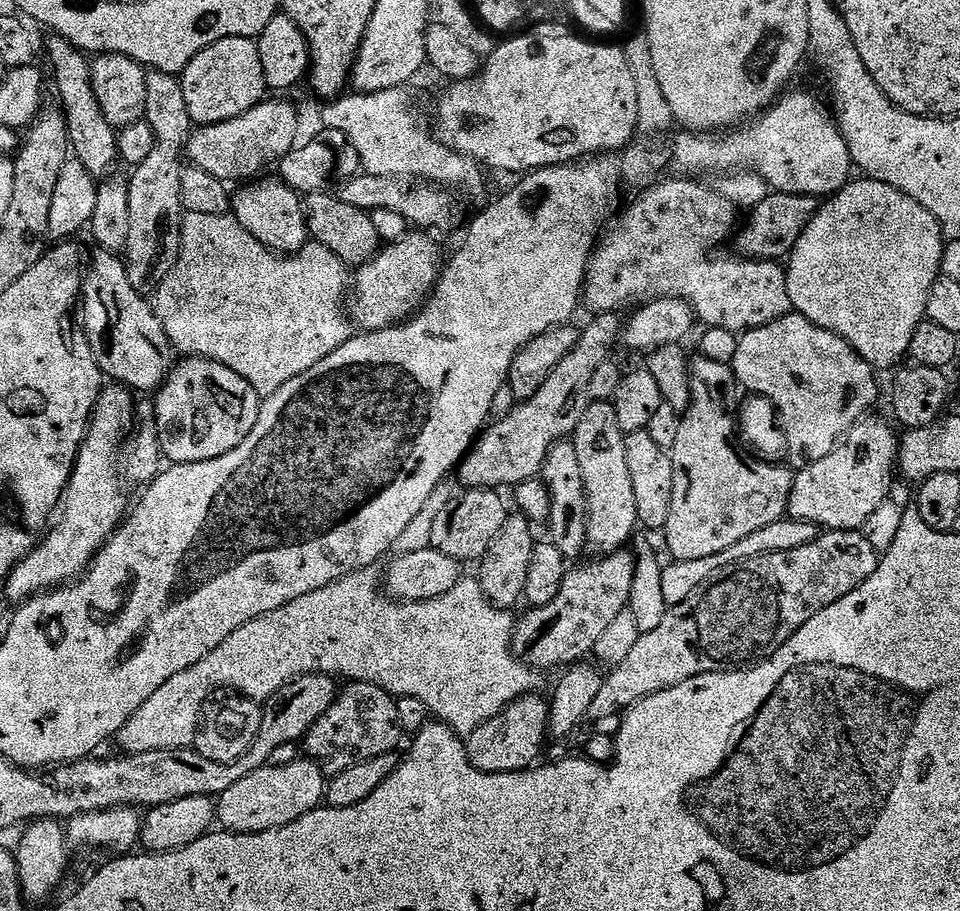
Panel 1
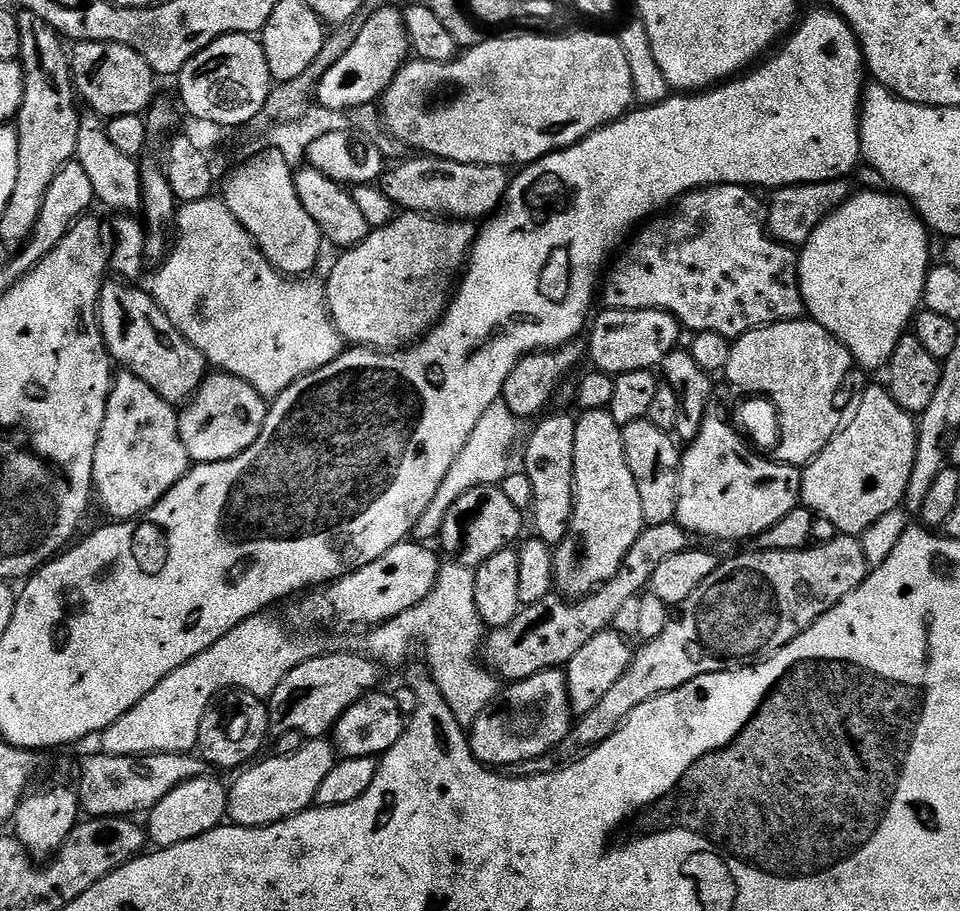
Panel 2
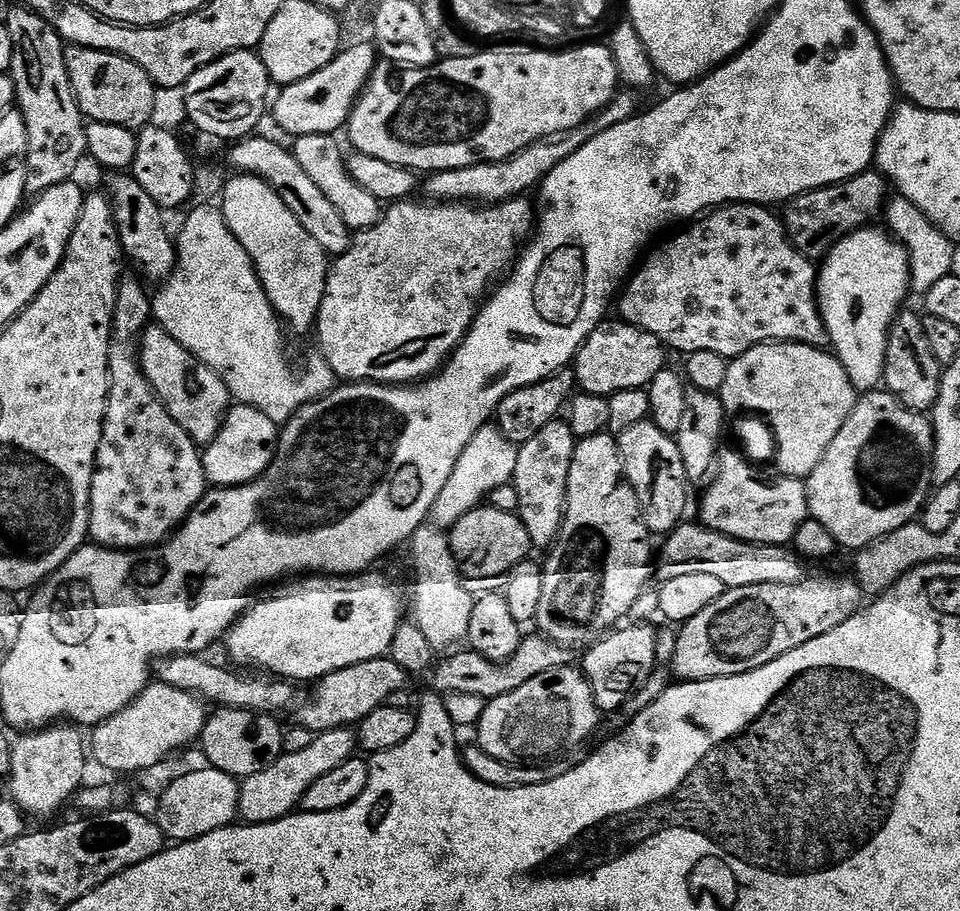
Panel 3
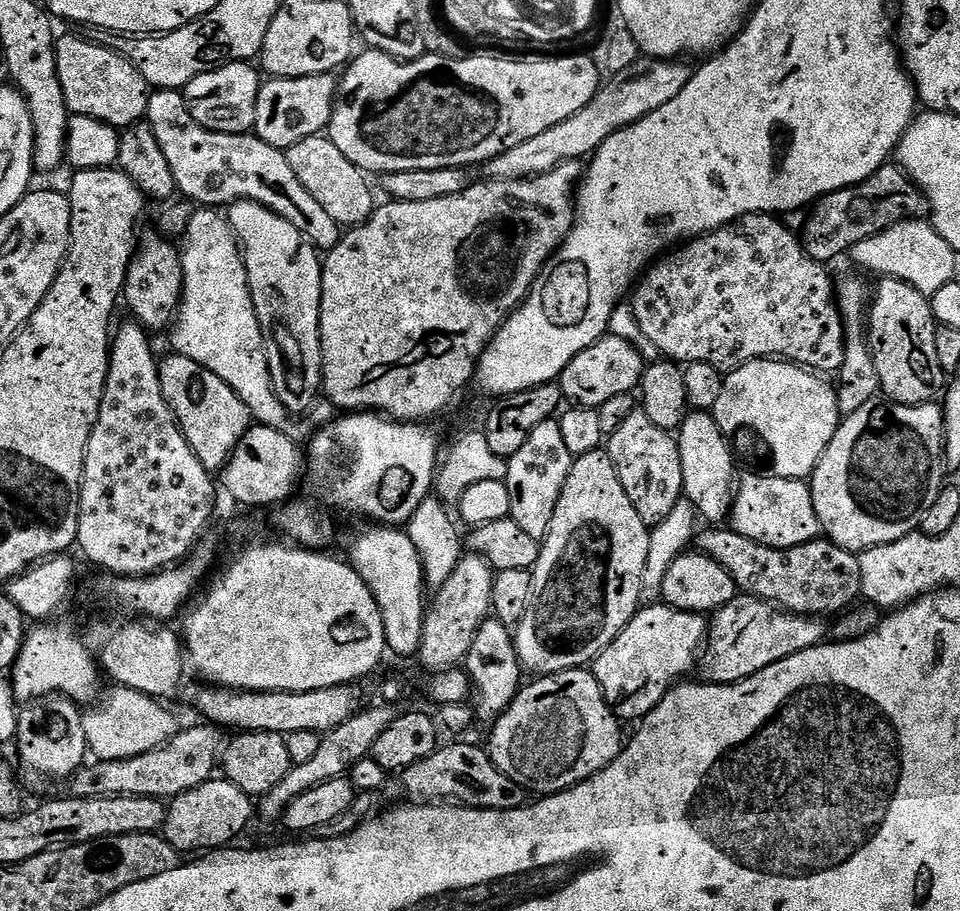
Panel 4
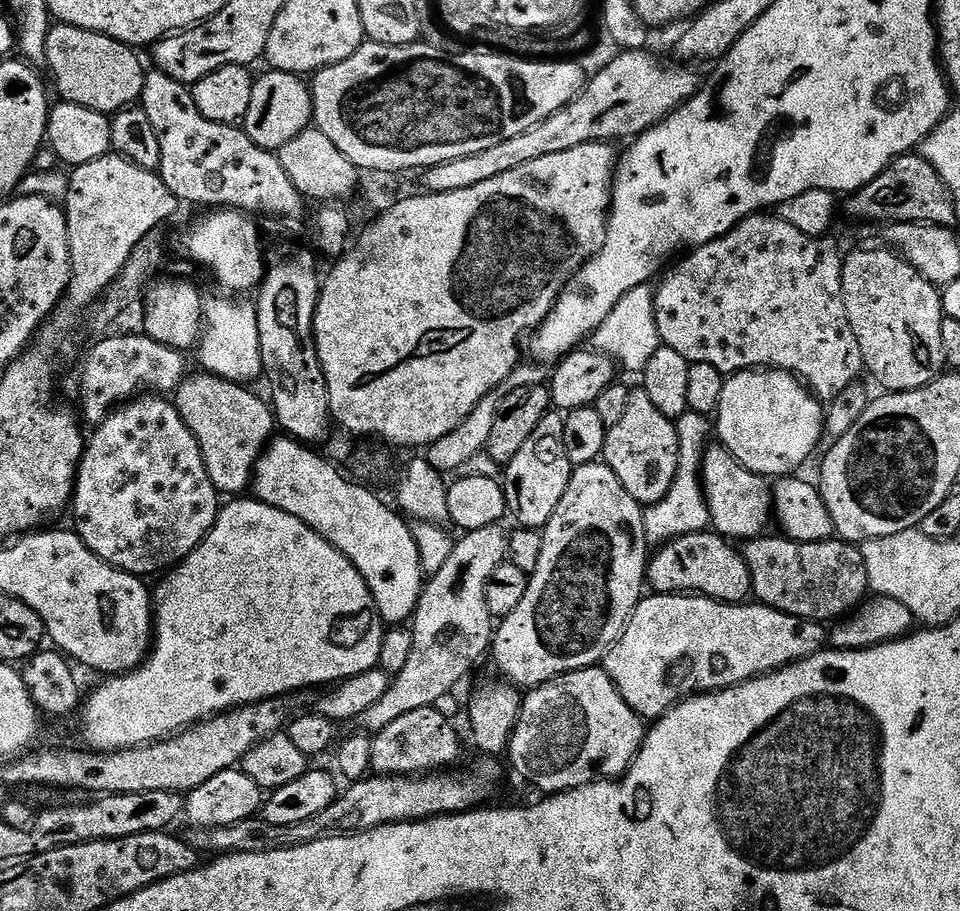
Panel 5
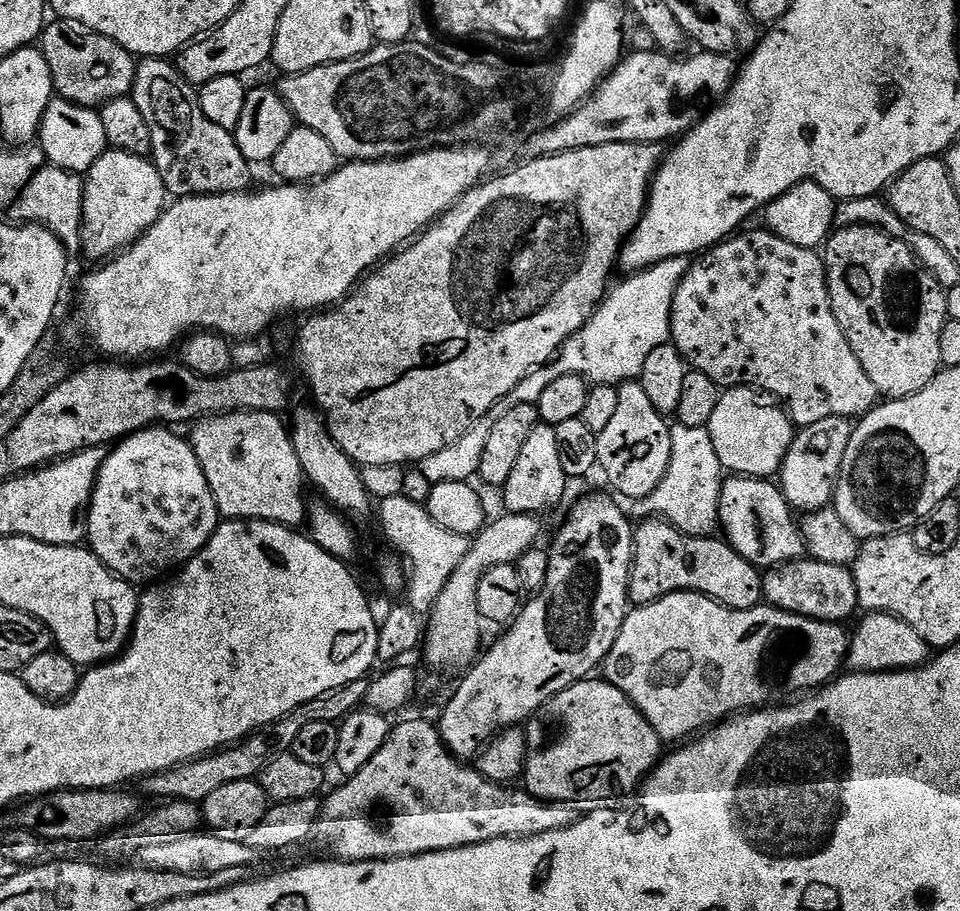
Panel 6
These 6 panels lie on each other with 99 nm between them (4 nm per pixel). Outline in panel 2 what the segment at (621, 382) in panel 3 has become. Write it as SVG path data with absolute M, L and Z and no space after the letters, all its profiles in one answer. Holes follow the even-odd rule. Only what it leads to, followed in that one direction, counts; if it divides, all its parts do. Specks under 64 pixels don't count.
M657 308L650 310L626 310L625 312L601 311L601 316L591 321L587 333L587 359L591 367L610 377L630 374L630 370L656 370L663 365L664 359L677 351L682 333L682 325L669 312Z

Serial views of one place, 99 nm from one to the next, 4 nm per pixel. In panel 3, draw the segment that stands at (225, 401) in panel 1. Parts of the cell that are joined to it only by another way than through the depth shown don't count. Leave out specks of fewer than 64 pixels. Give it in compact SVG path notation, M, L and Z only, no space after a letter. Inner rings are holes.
M237 403L229 407L216 436L203 449L205 477L216 486L248 482L260 475L274 459L278 448L278 426L253 404Z

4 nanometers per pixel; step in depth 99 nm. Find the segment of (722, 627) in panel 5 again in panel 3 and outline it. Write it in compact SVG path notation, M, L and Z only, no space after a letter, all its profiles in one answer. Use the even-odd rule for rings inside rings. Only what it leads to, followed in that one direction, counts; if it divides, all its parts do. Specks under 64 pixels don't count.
M632 622L629 628L624 627L617 627L601 635L597 639L601 640L585 654L584 664L582 663L582 671L592 687L596 707L604 714L615 708L623 709L641 681L653 675L658 664L655 658L657 629L648 622Z

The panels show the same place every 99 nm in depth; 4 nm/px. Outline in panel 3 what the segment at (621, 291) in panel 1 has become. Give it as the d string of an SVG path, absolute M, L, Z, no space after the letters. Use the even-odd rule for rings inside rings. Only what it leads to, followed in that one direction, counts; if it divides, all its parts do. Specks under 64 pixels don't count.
M726 204L722 208L709 211L703 218L697 219L689 227L693 227L689 232L680 232L677 236L670 237L665 244L658 245L659 243L657 243L643 257L639 267L631 273L626 287L619 297L619 300L621 299L619 315L627 320L629 324L637 324L639 328L644 328L648 332L654 333L671 351L673 348L676 352L687 354L697 352L698 350L710 350L714 354L724 357L729 362L741 356L746 350L750 350L756 344L791 342L794 344L810 344L813 346L827 345L828 331L824 329L824 319L820 317L820 304L816 301L817 265L809 260L801 249L795 248L788 241L788 234L784 230L781 217L777 213L775 216L772 212L775 211L771 207L763 204Z

